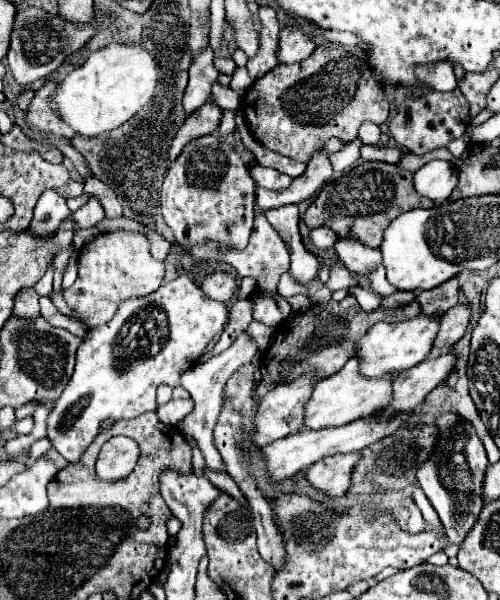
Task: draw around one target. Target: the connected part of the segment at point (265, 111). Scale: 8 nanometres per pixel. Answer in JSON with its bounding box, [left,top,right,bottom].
[241,43,389,163]

